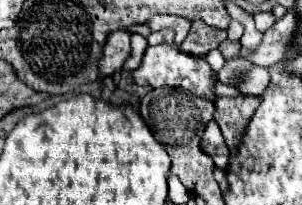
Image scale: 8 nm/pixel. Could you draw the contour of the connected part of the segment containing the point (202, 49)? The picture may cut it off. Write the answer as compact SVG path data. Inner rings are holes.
M195 20L193 26L191 26L189 36L181 44L181 50L185 48L185 54L205 56L209 50L217 48L223 42L223 36L227 36L227 30L219 30L219 28L207 26L205 22Z

